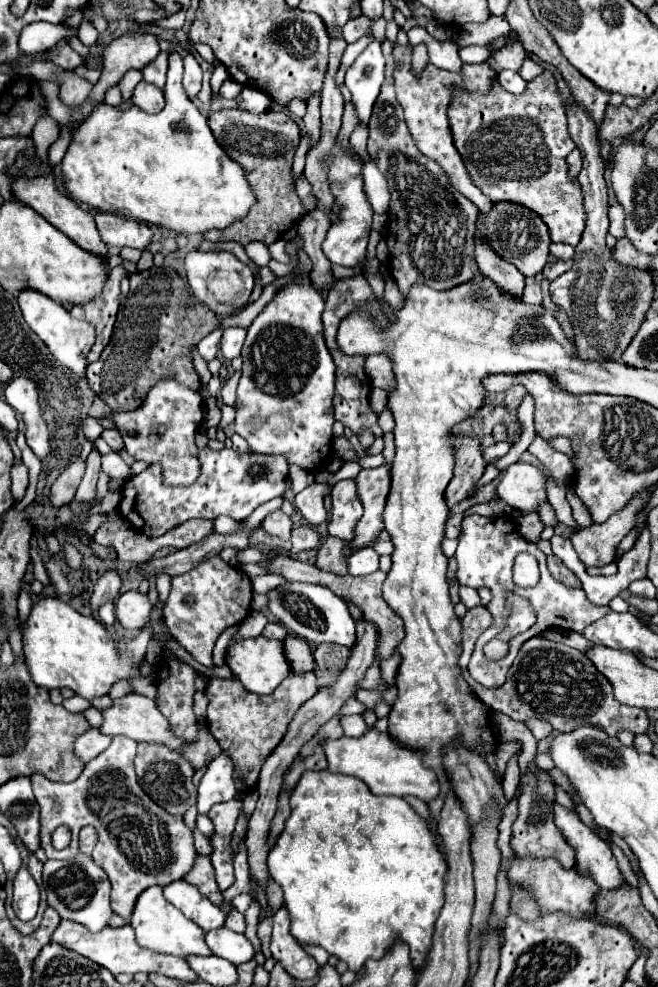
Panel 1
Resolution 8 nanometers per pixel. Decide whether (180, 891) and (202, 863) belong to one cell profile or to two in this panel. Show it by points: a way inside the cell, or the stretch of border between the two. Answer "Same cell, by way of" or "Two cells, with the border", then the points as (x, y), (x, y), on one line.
Two cells, with the border (184, 879), (198, 888), (208, 900), (212, 901), (214, 906), (218, 906), (218, 908), (221, 908), (226, 913)

